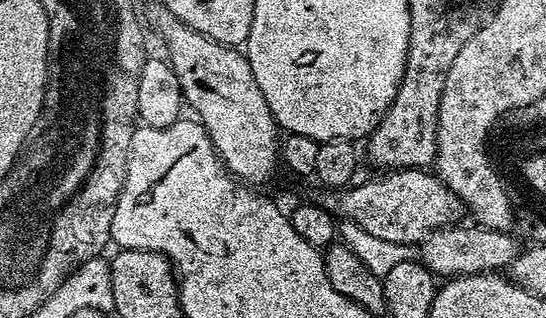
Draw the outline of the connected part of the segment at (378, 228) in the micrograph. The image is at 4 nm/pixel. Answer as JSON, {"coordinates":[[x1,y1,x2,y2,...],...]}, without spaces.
{"coordinates":[[408,167,380,175,380,179,356,182,346,189,320,190,317,202,340,220,352,219,365,234,383,243,418,244,432,231,458,224,465,215,462,201,430,170]]}

